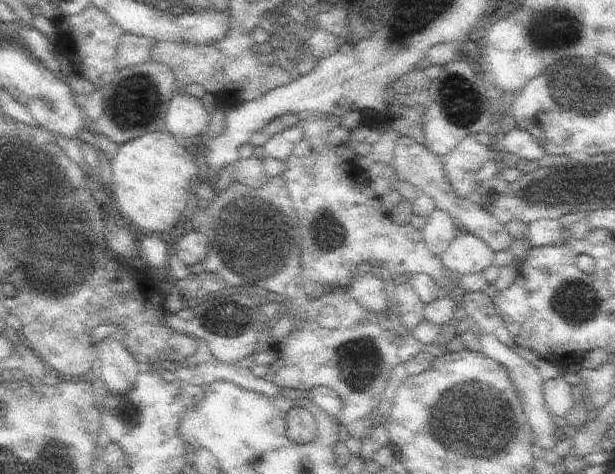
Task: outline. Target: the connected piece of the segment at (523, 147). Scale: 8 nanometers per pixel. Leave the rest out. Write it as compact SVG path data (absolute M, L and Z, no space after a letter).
M511 128L503 138L503 146L499 144L499 150L501 148L505 148L507 152L513 152L525 160L533 160L533 162L551 154L551 148L545 142L539 142L535 136L531 136L529 132L525 132L521 128Z

